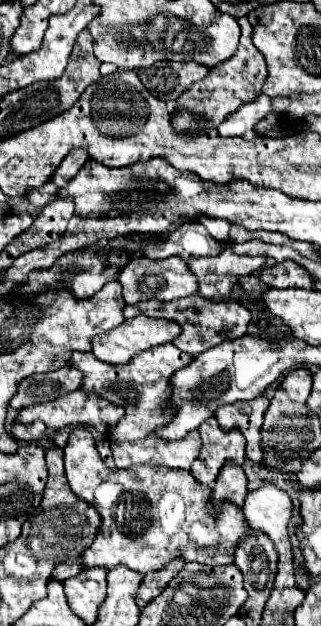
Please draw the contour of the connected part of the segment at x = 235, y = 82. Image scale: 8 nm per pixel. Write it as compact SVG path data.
M239 18L237 22L241 26L241 44L239 44L239 50L235 52L235 56L231 60L227 60L227 64L211 68L209 74L203 80L195 82L187 92L183 92L183 96L179 96L179 102L177 102L177 110L187 108L187 110L195 112L195 116L199 116L199 122L203 122L203 132L217 128L225 120L225 116L229 116L231 112L235 112L239 108L239 104L253 100L261 92L261 86L267 78L267 64L265 64L261 52L251 42L253 28L251 28L249 20Z

